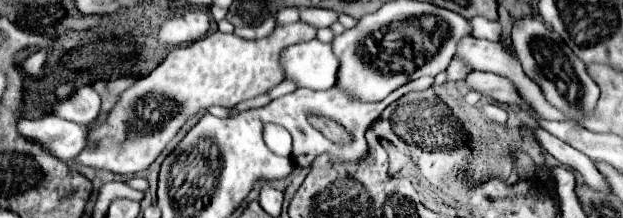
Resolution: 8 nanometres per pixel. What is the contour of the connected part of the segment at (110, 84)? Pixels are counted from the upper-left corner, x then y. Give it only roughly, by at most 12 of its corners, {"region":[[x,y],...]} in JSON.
{"region":[[139,76],[97,80],[93,88],[101,96],[101,112],[107,114],[125,88]]}

